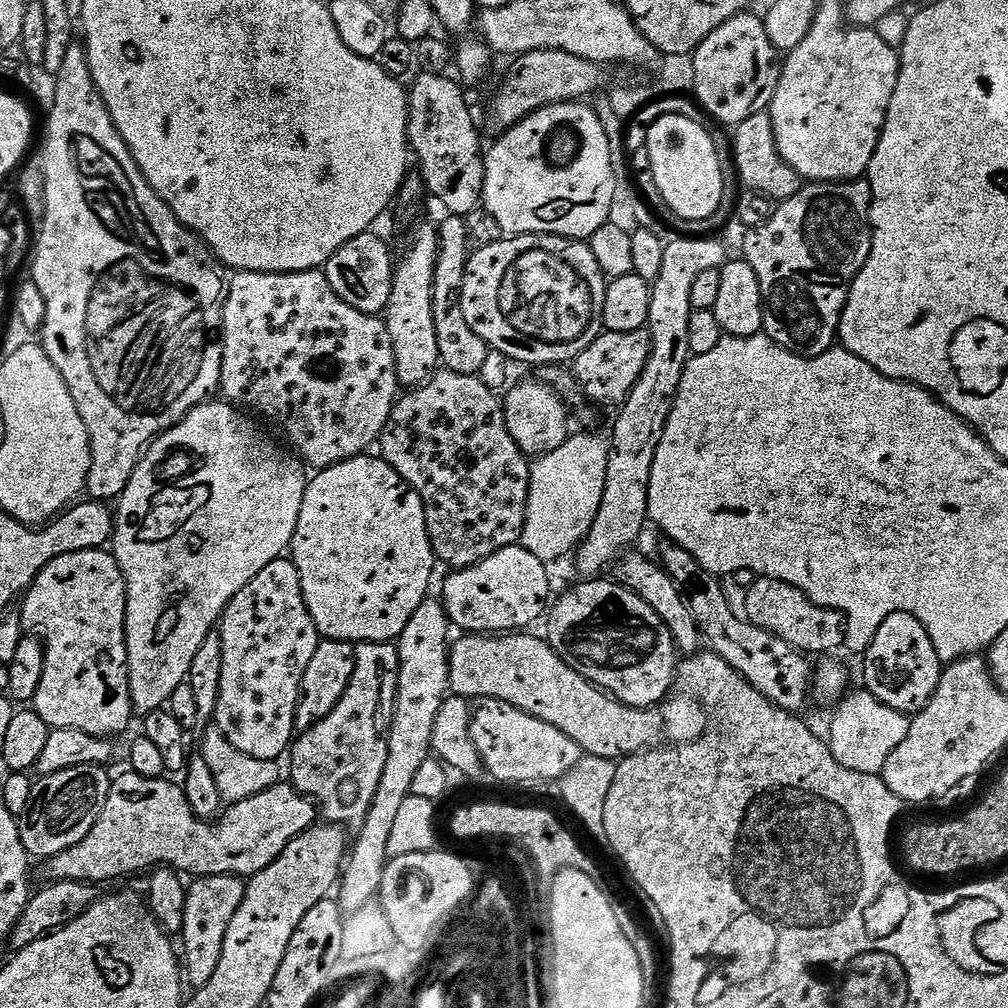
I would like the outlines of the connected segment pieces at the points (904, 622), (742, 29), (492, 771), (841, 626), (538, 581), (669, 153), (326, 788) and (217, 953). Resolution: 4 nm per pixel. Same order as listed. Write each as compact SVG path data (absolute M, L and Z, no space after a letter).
M905 612L890 614L890 618L886 618L886 622L882 622L882 626L878 626L878 634L874 634L874 642L870 642L868 649L863 652L862 660L864 660L863 687L874 698L896 711L907 714L922 711L940 685L942 665L938 658L938 650L934 650L934 642L930 642L930 634L926 634L922 622L918 622L918 618Z
M745 10L730 18L730 22L722 22L710 38L697 46L691 57L696 79L694 96L709 117L735 126L746 122L750 114L763 112L771 105L778 90L782 56L770 42L770 34L766 34L759 15Z
M486 698L473 707L470 734L483 771L504 784L532 784L535 780L559 782L578 766L582 755L578 742L562 734L558 726L526 714L518 706L510 706L510 702L498 702L498 698Z
M761 576L743 593L743 615L747 621L762 630L776 635L782 642L790 642L799 652L813 654L836 654L844 648L844 639L848 633L848 620L838 610L823 608L815 604L802 590L793 584Z
M511 544L478 562L469 568L457 568L449 571L444 580L444 596L442 603L449 621L456 624L464 634L516 634L521 630L528 630L536 619L545 615L549 607L548 595L552 592L552 580L548 577L549 565L540 560L530 550L520 544Z
M663 116L647 125L648 160L658 194L666 198L666 206L681 218L705 220L725 203L724 168L720 165L720 152L705 125L698 120L681 116Z
M395 643L356 645L356 665L350 678L350 686L346 686L346 694L342 694L338 706L334 706L334 710L330 710L330 714L326 714L322 722L318 722L312 728L303 729L291 745L290 783L303 796L307 796L318 805L327 823L337 826L359 826L372 809L374 794L378 794L378 786L382 782L382 770L386 770L388 735L392 729L392 716L396 713L399 673L400 650Z
M197 876L187 885L185 894L185 924L182 933L182 976L189 989L206 986L222 958L222 942L238 906L242 906L245 881L239 876Z

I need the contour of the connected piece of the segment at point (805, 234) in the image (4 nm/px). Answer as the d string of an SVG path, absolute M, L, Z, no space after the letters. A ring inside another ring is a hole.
M867 179L842 180L838 184L808 182L798 194L777 203L774 218L743 234L742 259L758 274L764 303L763 335L799 356L826 354L838 340L840 319L854 278L866 266L872 249L872 187Z

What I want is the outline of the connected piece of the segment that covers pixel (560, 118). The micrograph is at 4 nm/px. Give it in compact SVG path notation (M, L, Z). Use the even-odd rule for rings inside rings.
M584 102L548 104L499 137L484 158L483 211L498 222L501 233L513 236L565 236L587 241L603 224L609 223L612 204L617 203L617 165L610 158L610 142L595 107Z

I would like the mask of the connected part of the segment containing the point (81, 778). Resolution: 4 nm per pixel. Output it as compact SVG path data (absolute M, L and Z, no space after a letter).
M98 764L90 766L70 766L70 770L58 770L58 774L39 777L30 790L30 802L24 815L19 817L22 846L29 857L51 858L78 846L86 834L98 822L100 812L108 801L110 776Z

